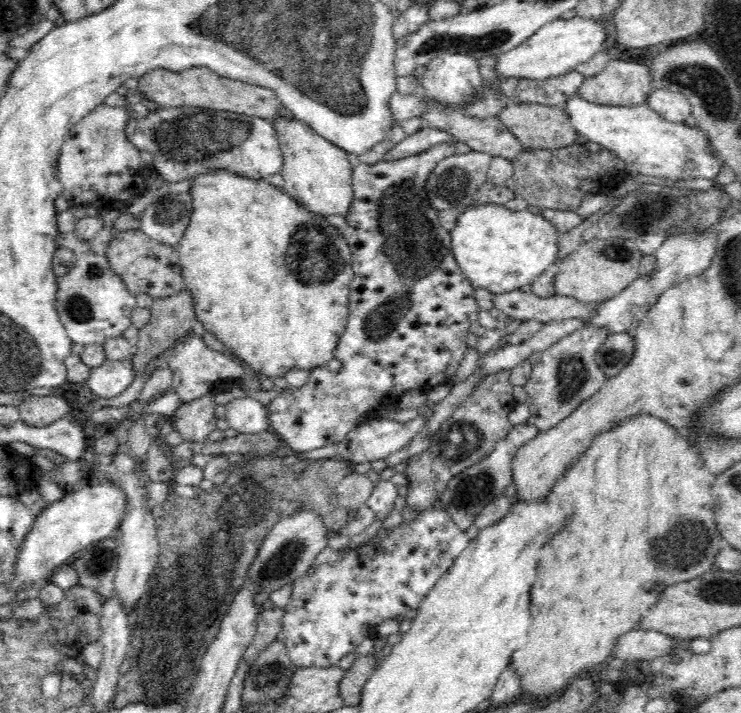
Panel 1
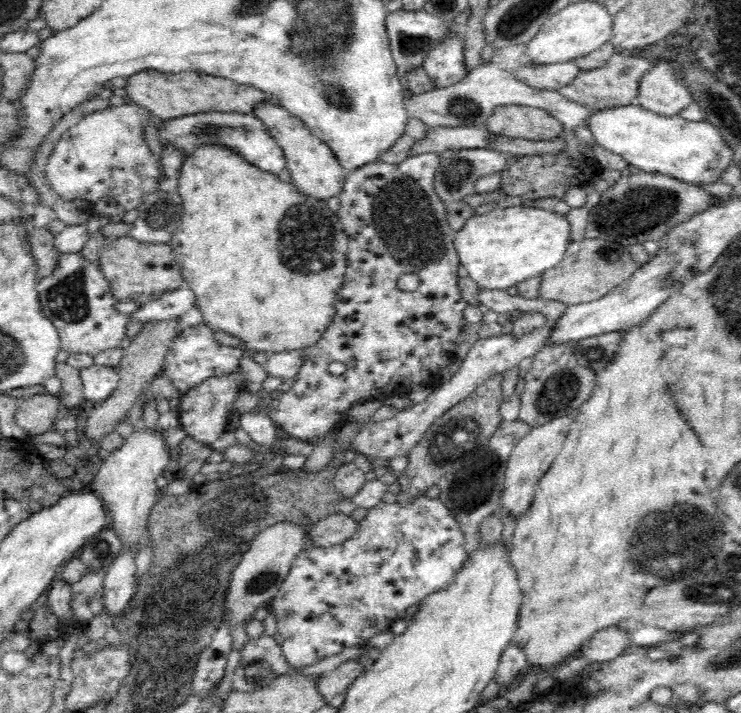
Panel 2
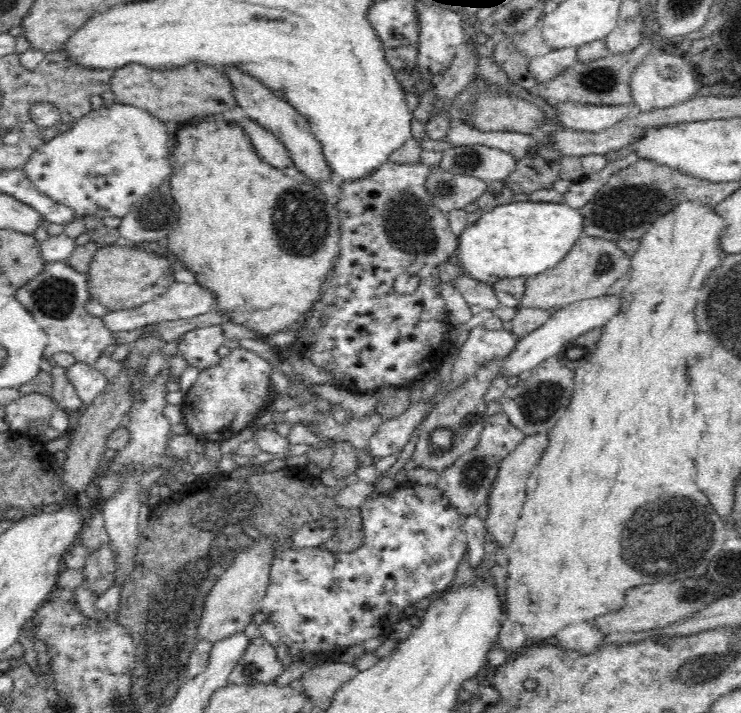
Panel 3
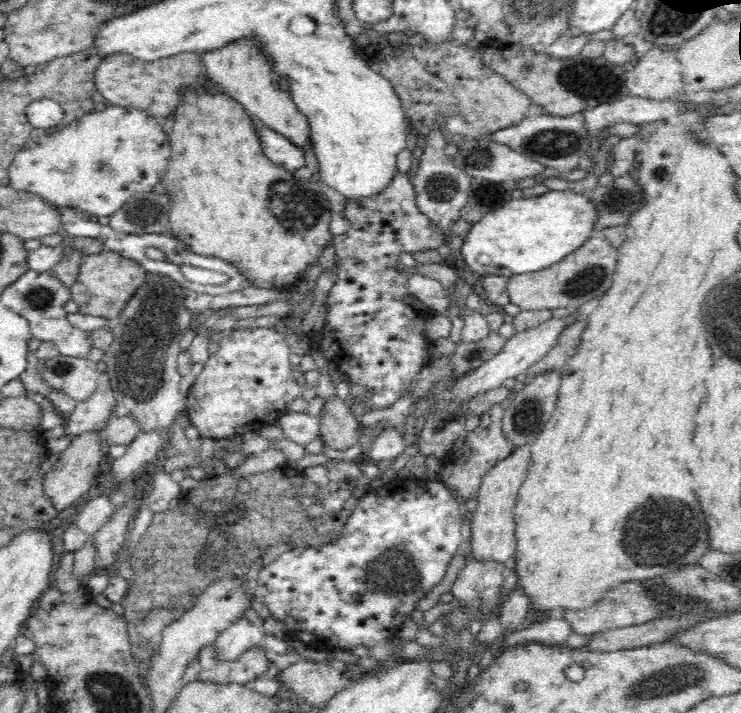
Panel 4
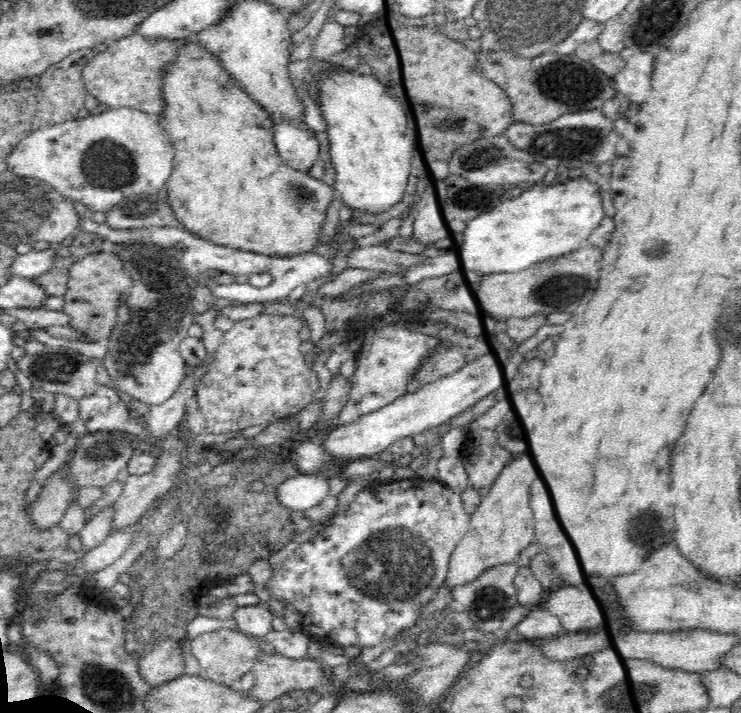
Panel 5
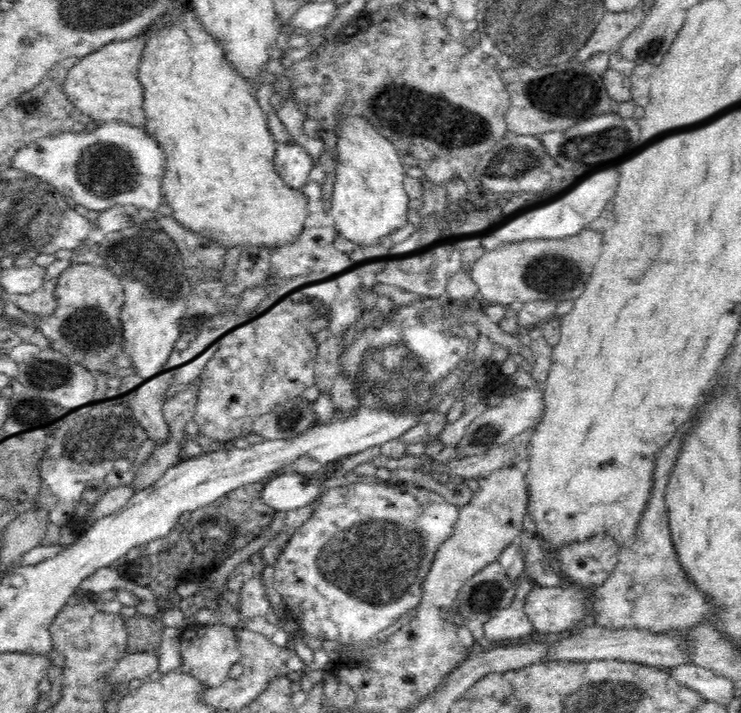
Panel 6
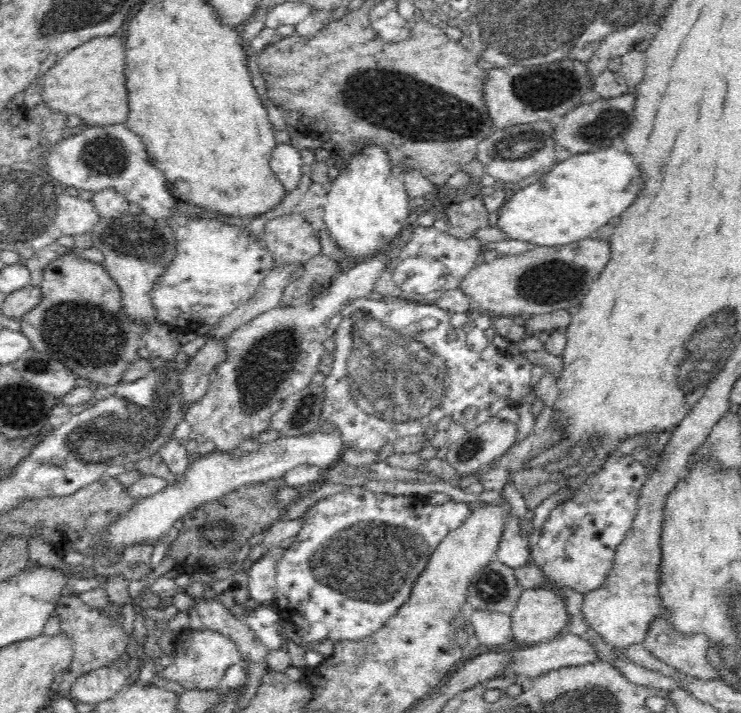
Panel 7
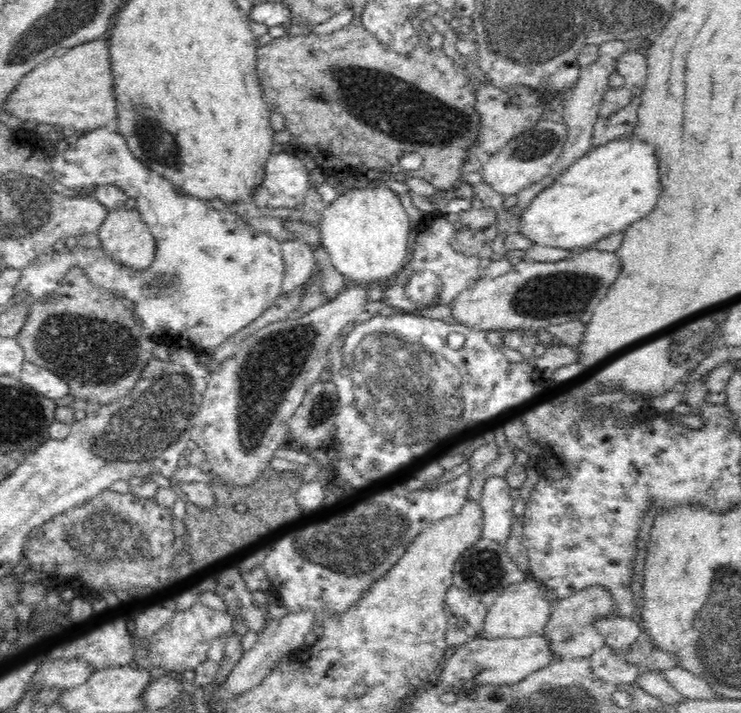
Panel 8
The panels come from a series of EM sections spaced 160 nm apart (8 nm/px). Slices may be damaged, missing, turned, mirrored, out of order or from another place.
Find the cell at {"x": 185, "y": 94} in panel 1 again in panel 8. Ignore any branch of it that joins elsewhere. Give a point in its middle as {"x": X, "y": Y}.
{"x": 76, "y": 91}

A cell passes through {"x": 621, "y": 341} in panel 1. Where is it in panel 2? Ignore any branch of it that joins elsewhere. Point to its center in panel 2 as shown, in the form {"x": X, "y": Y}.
{"x": 596, "y": 353}

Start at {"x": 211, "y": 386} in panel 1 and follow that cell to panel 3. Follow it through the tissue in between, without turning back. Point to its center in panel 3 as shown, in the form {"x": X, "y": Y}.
{"x": 199, "y": 347}

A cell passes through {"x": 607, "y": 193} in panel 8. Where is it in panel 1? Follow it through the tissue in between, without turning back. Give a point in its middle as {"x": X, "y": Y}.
{"x": 501, "y": 250}

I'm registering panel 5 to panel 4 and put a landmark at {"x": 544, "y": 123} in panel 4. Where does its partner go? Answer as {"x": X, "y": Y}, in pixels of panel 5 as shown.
{"x": 537, "y": 126}

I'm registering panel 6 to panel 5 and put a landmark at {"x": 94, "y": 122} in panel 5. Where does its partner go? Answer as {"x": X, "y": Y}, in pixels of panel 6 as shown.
{"x": 93, "y": 130}

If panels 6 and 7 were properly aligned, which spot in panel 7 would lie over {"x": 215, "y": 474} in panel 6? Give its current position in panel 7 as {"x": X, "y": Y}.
{"x": 217, "y": 478}

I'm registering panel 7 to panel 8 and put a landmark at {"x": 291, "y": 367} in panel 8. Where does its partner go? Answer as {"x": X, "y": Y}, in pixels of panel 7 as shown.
{"x": 285, "y": 355}

